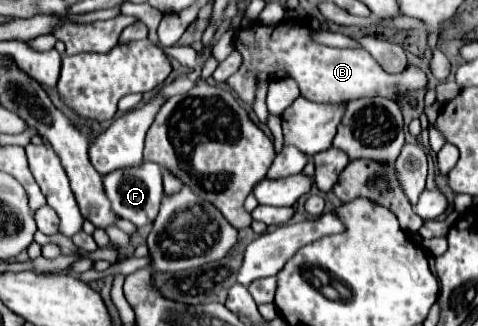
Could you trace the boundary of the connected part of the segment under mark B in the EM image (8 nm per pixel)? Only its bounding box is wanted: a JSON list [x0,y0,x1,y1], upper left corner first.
[227,20,427,106]

